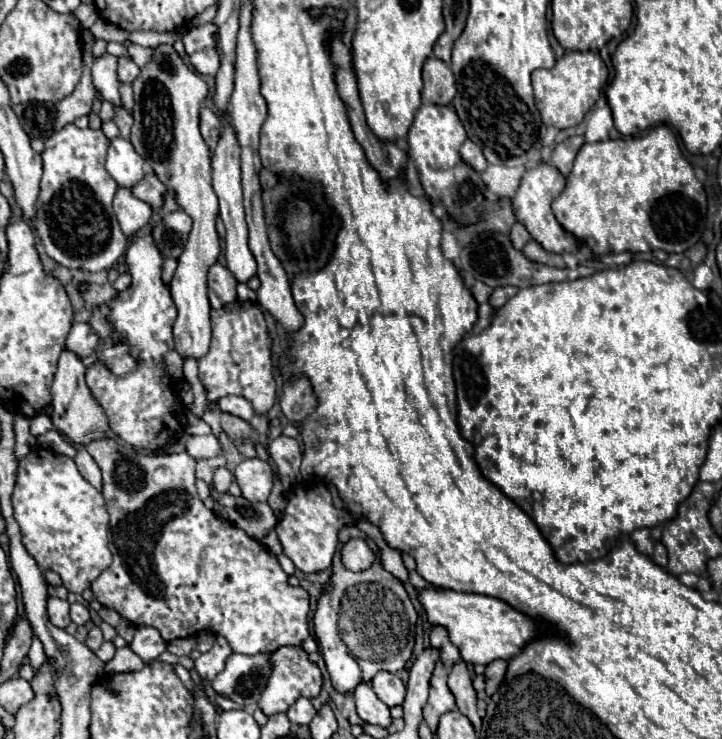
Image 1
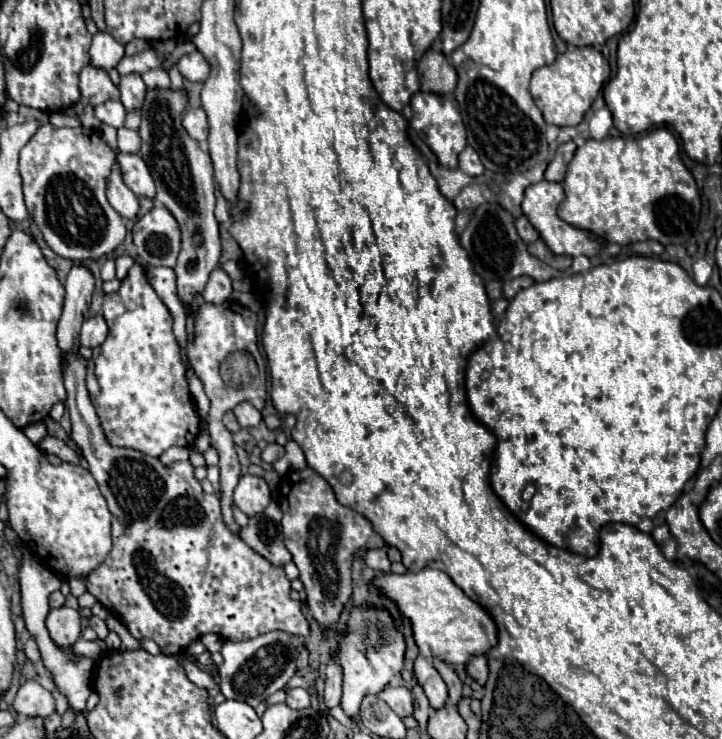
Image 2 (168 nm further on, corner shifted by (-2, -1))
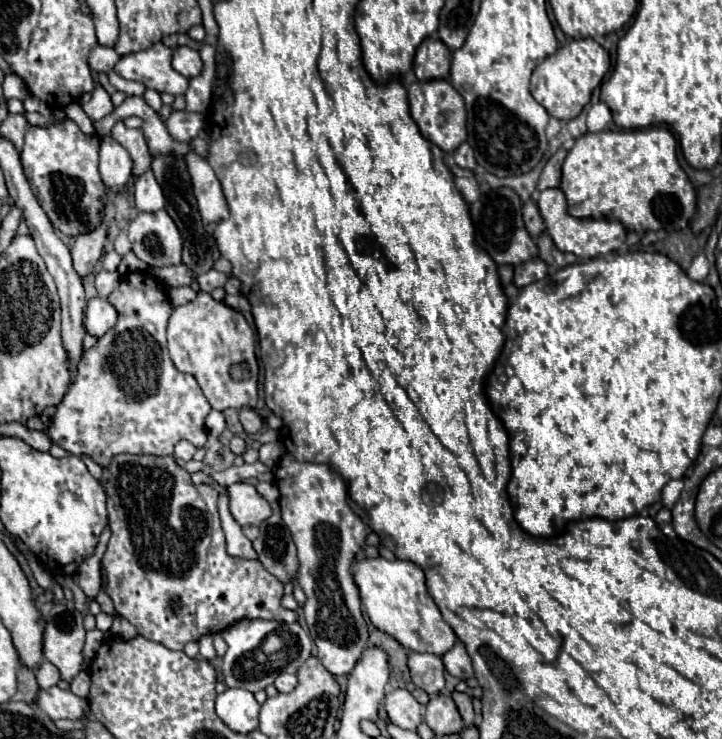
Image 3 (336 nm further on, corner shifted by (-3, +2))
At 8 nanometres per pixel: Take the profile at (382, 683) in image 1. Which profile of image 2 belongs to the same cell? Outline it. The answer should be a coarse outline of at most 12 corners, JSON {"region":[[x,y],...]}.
{"region":[[387,687],[379,693],[401,719],[413,713],[407,687]]}

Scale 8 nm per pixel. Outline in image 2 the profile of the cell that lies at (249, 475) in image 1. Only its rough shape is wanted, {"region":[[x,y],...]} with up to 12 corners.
{"region":[[243,475],[235,487],[235,505],[259,515],[269,505],[265,479]]}

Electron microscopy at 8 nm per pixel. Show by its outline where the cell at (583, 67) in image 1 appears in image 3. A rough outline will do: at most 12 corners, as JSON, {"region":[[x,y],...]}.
{"region":[[572,40],[534,68],[530,92],[572,120],[600,86],[610,56]]}

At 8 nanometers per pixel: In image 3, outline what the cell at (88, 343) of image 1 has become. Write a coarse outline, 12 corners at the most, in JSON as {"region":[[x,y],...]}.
{"region":[[92,298],[84,326],[94,338],[116,324],[116,310],[102,298]]}

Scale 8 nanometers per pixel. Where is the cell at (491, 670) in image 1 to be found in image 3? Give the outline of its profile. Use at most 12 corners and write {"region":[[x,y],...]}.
{"region":[[456,642],[442,656],[446,670],[460,680],[474,678],[466,646]]}

